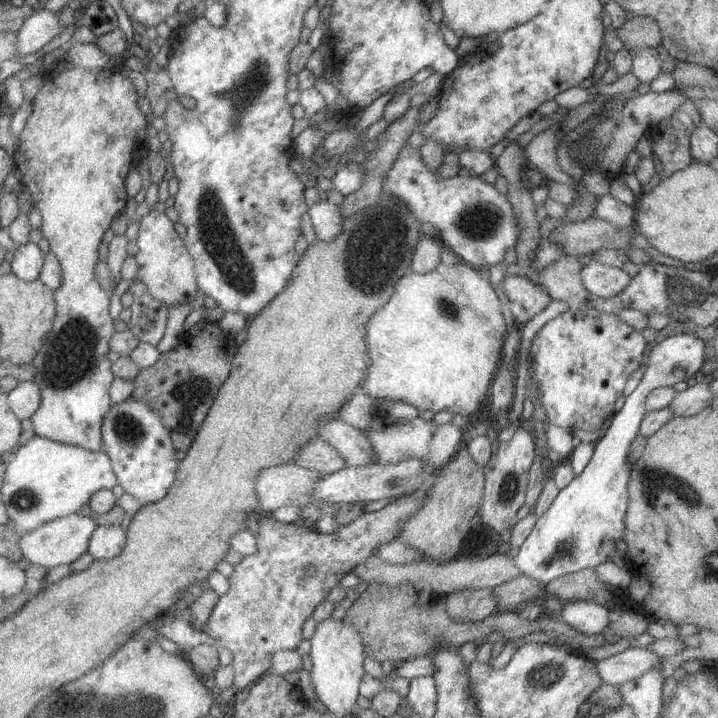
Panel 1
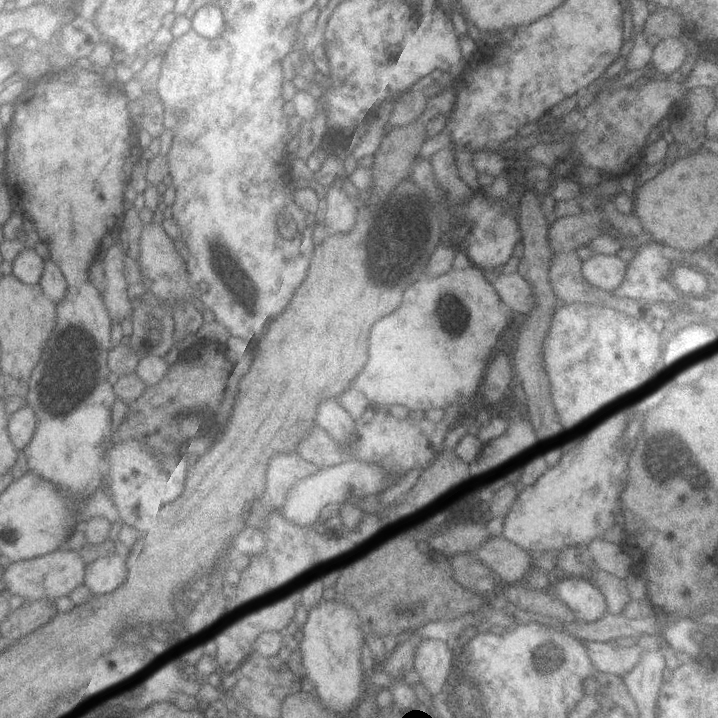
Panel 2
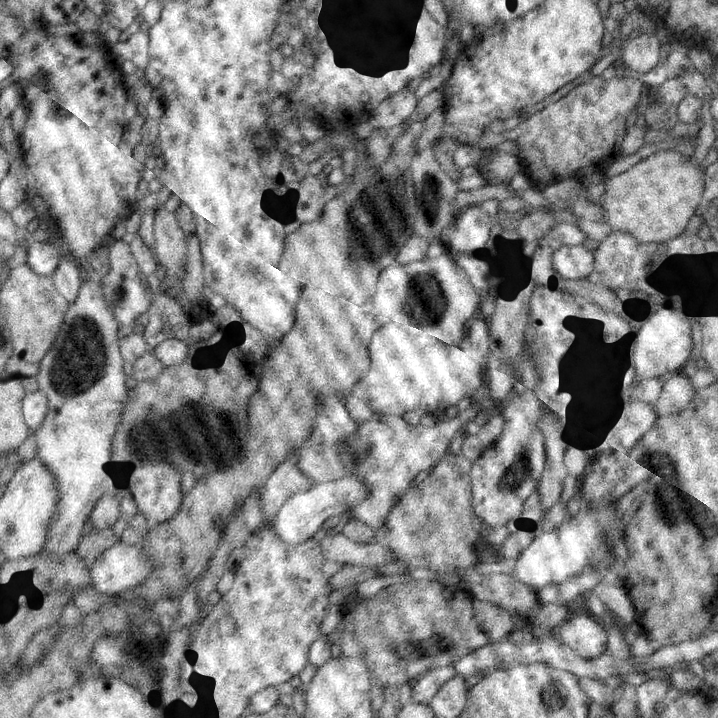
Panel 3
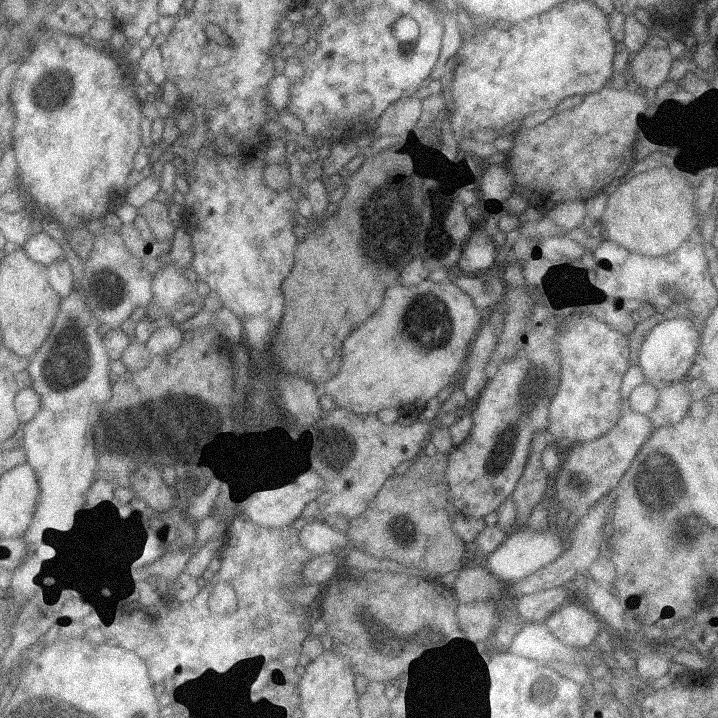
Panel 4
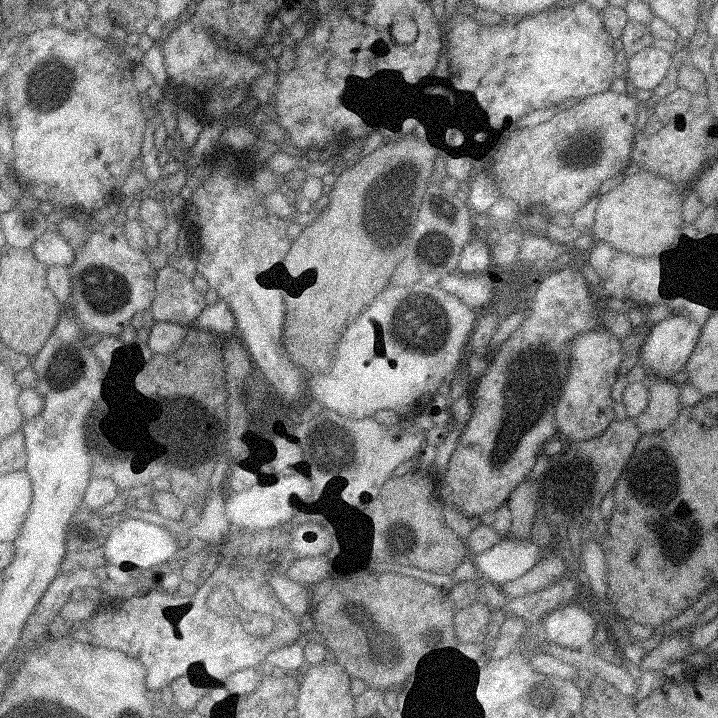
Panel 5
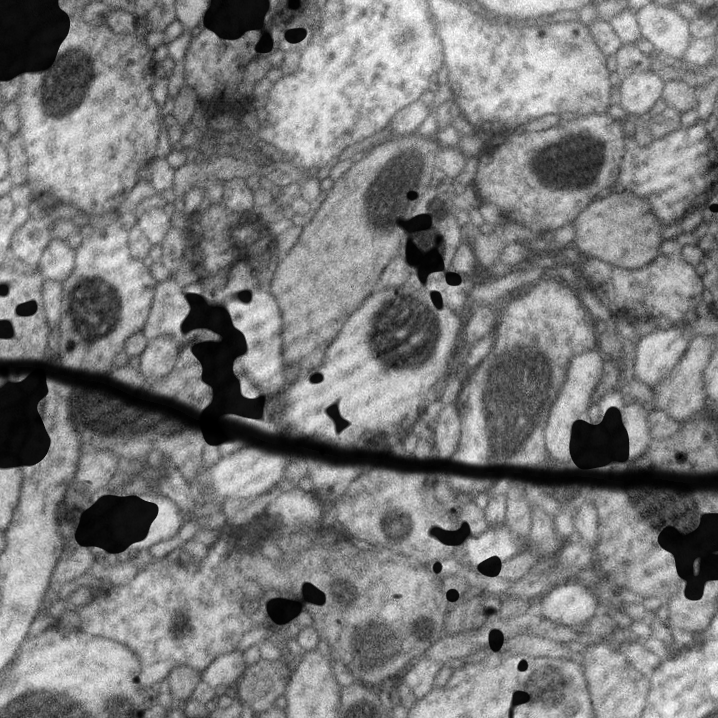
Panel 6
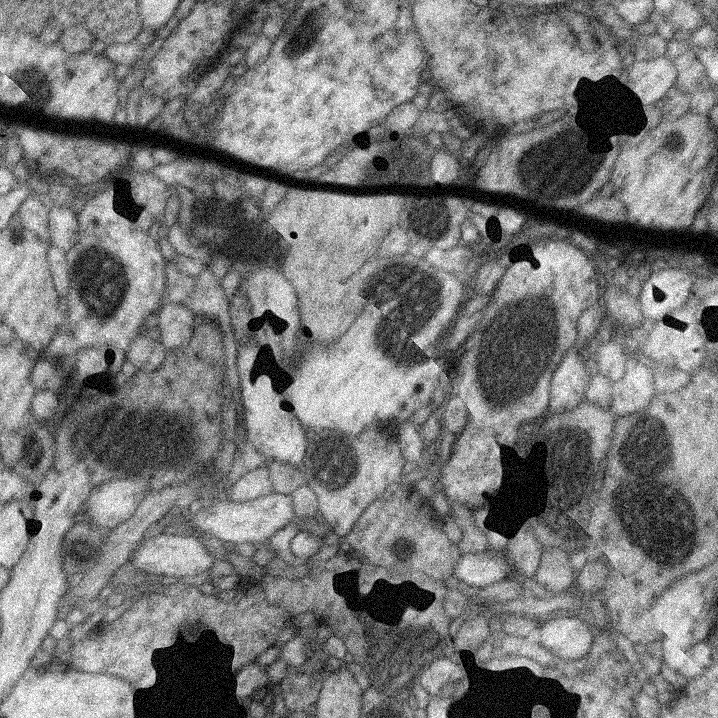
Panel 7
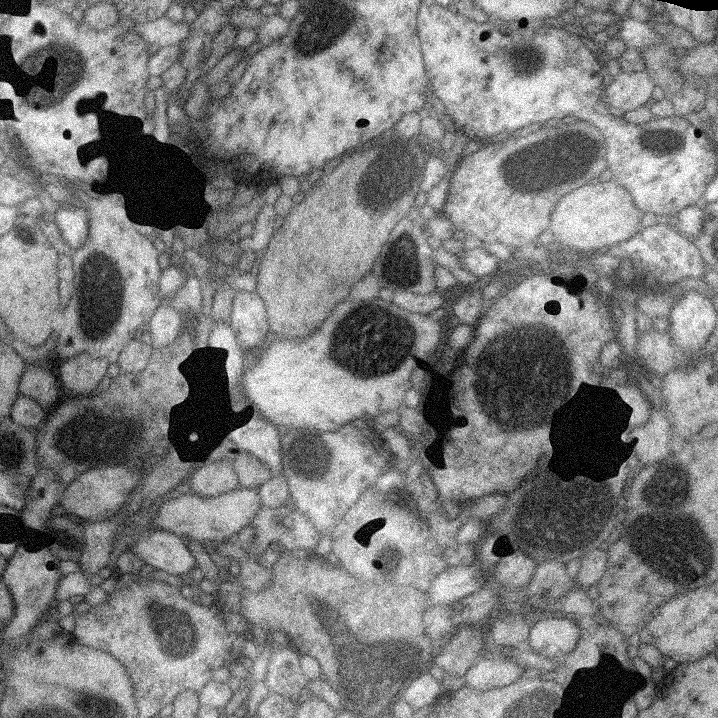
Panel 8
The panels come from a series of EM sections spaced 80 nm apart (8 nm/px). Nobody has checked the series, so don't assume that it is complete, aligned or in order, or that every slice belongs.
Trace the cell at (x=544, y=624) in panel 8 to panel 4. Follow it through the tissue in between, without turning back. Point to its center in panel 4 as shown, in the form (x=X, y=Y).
(x=573, y=625)

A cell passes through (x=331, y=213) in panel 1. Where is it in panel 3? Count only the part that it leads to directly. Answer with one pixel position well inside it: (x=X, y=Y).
(x=312, y=203)

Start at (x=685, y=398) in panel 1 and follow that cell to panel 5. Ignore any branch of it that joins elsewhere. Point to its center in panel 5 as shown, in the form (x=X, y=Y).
(x=664, y=407)

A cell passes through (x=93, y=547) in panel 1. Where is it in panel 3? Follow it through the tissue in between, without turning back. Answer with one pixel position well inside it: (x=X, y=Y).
(x=117, y=569)

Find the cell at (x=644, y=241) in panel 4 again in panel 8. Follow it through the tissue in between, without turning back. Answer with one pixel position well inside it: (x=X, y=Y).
(x=597, y=215)

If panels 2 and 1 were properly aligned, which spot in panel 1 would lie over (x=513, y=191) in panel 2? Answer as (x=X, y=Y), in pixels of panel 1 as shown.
(x=498, y=190)

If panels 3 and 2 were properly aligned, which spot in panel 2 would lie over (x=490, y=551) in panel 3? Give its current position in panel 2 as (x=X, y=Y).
(x=467, y=512)

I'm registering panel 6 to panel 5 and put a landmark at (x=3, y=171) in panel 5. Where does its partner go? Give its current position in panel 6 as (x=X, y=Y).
(x=14, y=178)

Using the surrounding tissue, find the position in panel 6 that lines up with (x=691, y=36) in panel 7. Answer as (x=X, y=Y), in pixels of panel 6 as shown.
(x=674, y=51)

